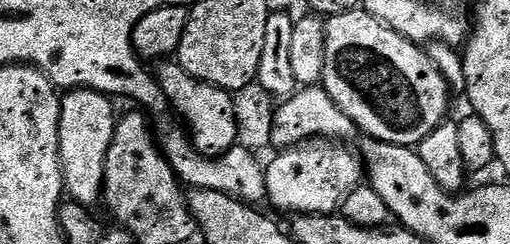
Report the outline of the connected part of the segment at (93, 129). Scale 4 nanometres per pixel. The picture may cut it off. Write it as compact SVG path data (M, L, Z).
M70 90L62 97L59 118L59 150L61 171L65 177L68 197L80 206L96 207L102 201L105 188L105 165L111 140L115 136L118 111L113 111L114 99L98 90Z

